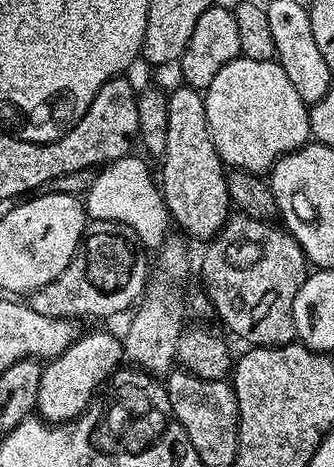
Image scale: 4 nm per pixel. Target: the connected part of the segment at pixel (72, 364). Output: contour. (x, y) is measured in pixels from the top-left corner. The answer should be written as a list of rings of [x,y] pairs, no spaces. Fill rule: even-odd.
[[[92,331],[89,335],[81,334],[61,355],[43,364],[35,408],[39,418],[49,423],[69,423],[70,420],[77,419],[96,398],[108,377],[117,374],[119,367],[116,366],[124,362],[124,345],[119,334],[111,335],[108,331]]]

